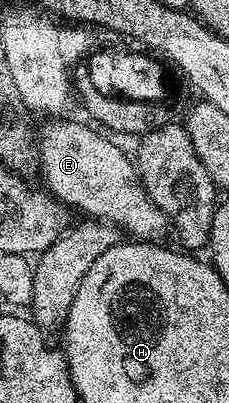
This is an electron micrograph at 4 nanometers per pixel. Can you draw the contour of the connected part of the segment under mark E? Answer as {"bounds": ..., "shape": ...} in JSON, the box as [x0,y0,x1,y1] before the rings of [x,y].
{"bounds":[37,120,169,243],"shape":[[[51,120],[47,126],[47,131],[37,142],[37,170],[47,181],[46,189],[50,191],[62,203],[66,204],[72,211],[80,210],[81,215],[88,219],[102,220],[104,223],[110,223],[116,228],[127,229],[132,239],[158,243],[163,233],[168,233],[169,223],[166,215],[158,210],[148,198],[143,186],[139,181],[139,174],[136,170],[136,163],[118,146],[110,137],[102,133],[97,134],[87,126],[75,122],[59,122],[63,120]]]}

